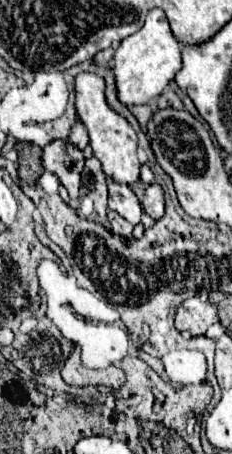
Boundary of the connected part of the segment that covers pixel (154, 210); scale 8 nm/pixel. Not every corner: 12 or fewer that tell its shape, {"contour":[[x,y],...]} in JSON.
{"contour":[[145,189],[141,205],[153,219],[163,217],[163,189]]}

